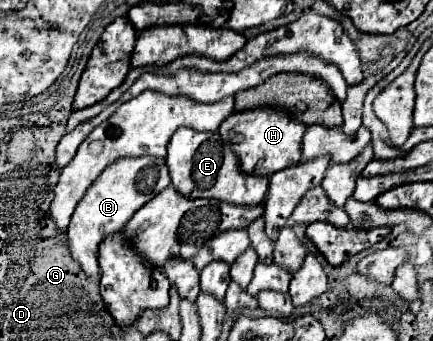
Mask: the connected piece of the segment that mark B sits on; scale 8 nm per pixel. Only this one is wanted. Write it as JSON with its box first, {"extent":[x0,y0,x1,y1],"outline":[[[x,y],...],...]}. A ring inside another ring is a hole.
{"extent":[66,157,170,277],"outline":[[[136,157],[136,159],[120,159],[106,169],[100,179],[88,189],[82,197],[80,205],[72,215],[72,221],[66,229],[66,243],[72,259],[84,269],[88,277],[96,277],[100,273],[98,267],[98,245],[124,229],[124,225],[132,219],[132,215],[156,197],[160,191],[170,187],[170,175],[166,169],[166,161],[160,157]]]}

